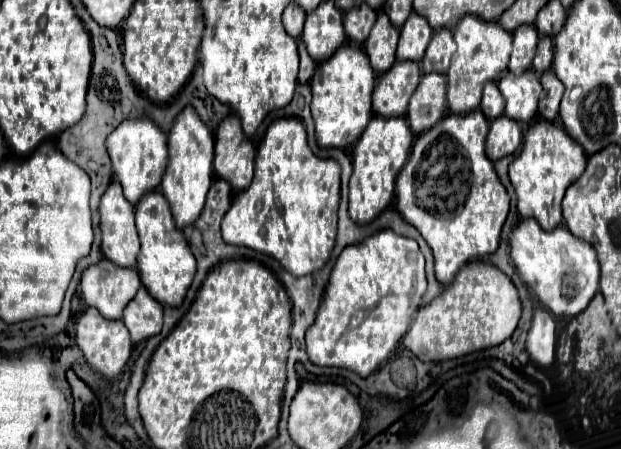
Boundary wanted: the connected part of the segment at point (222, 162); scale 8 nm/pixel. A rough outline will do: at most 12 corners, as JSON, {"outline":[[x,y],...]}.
{"outline":[[235,116],[215,136],[215,174],[233,190],[253,180],[255,148]]}

